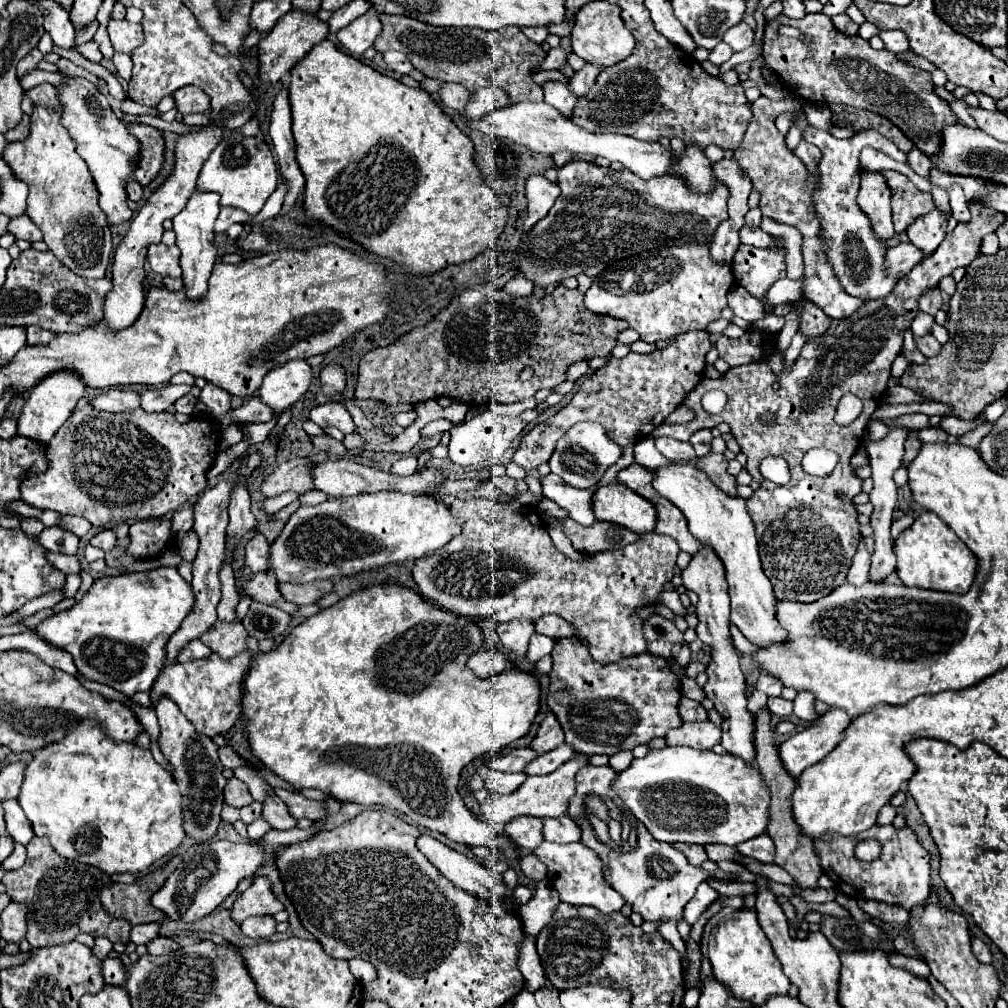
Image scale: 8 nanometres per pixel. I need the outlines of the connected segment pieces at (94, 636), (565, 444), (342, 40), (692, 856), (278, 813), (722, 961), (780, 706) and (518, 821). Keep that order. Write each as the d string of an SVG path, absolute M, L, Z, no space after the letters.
M175 566L121 576L103 576L93 582L83 600L75 602L69 610L43 620L35 632L47 644L67 650L73 656L79 674L85 678L107 684L125 696L133 696L139 690L151 690L157 672L165 662L165 644L177 632L185 616L193 610L193 600L195 596L191 584L181 578Z
M579 422L573 428L569 428L569 432L565 432L565 436L561 436L561 440L557 442L555 452L549 458L549 468L553 474L561 476L565 484L573 488L591 488L599 484L605 470L613 466L619 460L619 456L621 456L621 448L613 440L609 440L607 430L601 424Z
M371 8L369 12L355 18L349 26L345 26L337 32L337 40L349 56L359 58L369 46L373 46L373 40L381 32L381 22L379 22L377 14L379 12L375 8Z
M673 844L673 848L677 848L679 852L683 852L685 858L689 860L689 864L693 864L693 866L699 866L701 862L707 860L705 848L699 846L699 844Z
M273 790L267 792L267 800L263 802L261 816L263 816L273 828L277 828L277 830L287 830L287 828L295 828L295 826L297 826L297 820L295 820L293 816L289 816L287 806L283 804L283 800L281 800Z
M735 910L725 922L717 926L715 942L709 944L709 960L713 974L723 982L739 1000L747 1000L753 1006L761 1006L771 994L787 994L789 978L781 970L767 936L763 934L755 910Z
M769 696L767 708L771 710L771 714L781 716L781 718L787 718L787 716L791 716L791 712L793 712L793 702L783 700L783 698L773 698L773 696Z
M519 816L519 818L513 818L511 822L505 824L505 834L523 852L537 848L543 842L541 830L543 830L543 822L539 818L531 818L531 816Z

